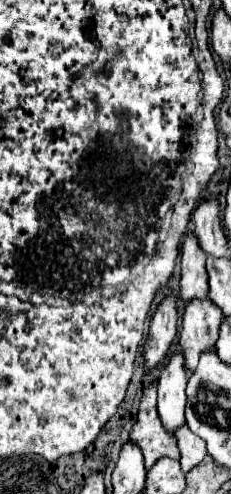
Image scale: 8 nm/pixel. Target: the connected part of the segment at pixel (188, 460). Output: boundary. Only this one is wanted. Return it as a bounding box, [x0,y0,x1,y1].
[176,426,206,472]

